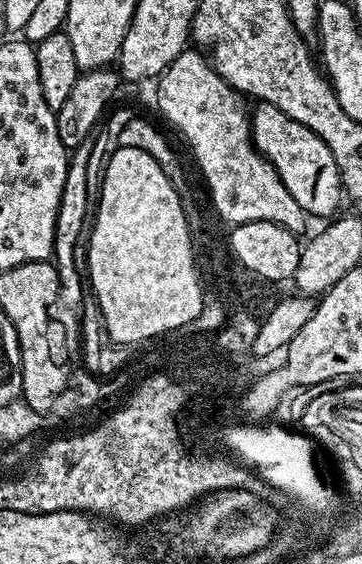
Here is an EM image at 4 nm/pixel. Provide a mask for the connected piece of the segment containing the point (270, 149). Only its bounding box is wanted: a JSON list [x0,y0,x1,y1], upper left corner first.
[251,103,345,216]

